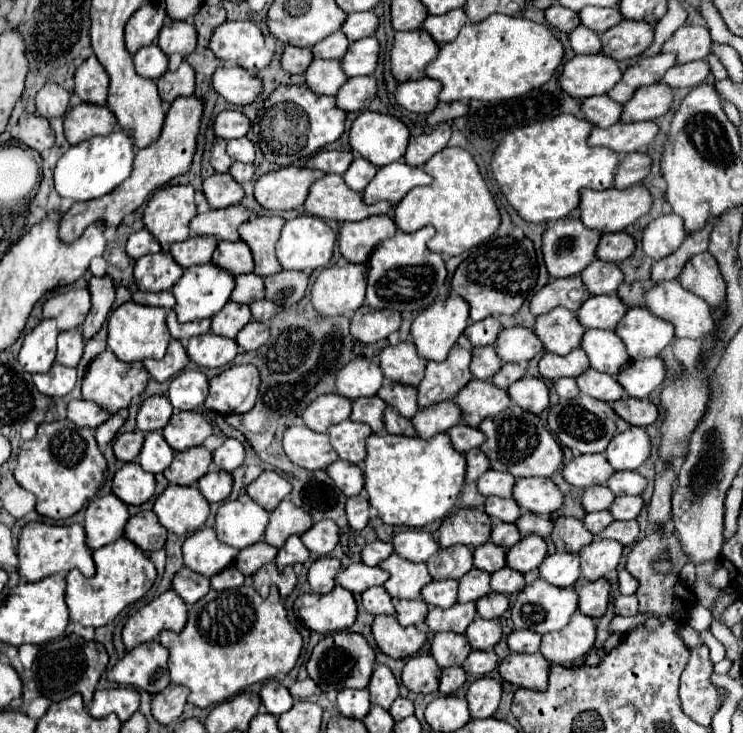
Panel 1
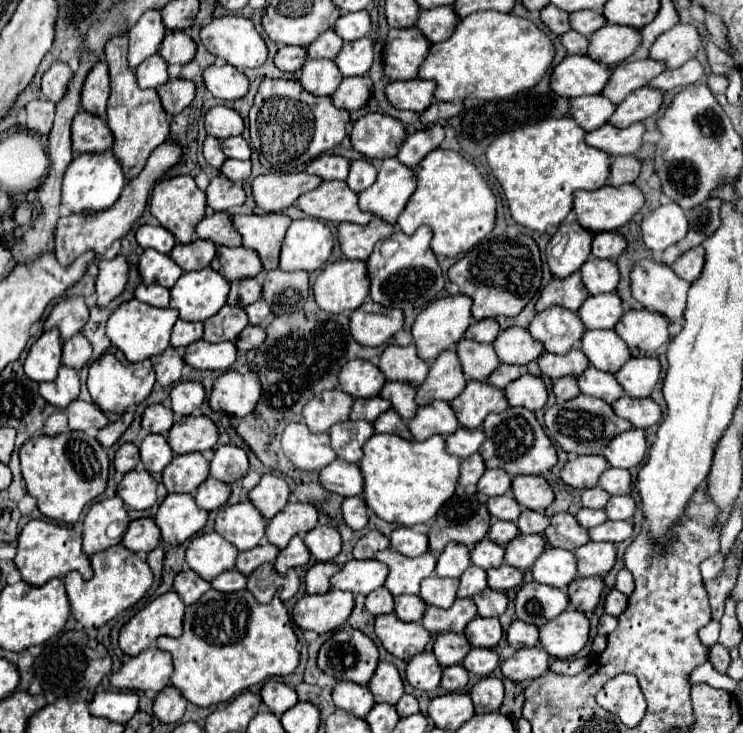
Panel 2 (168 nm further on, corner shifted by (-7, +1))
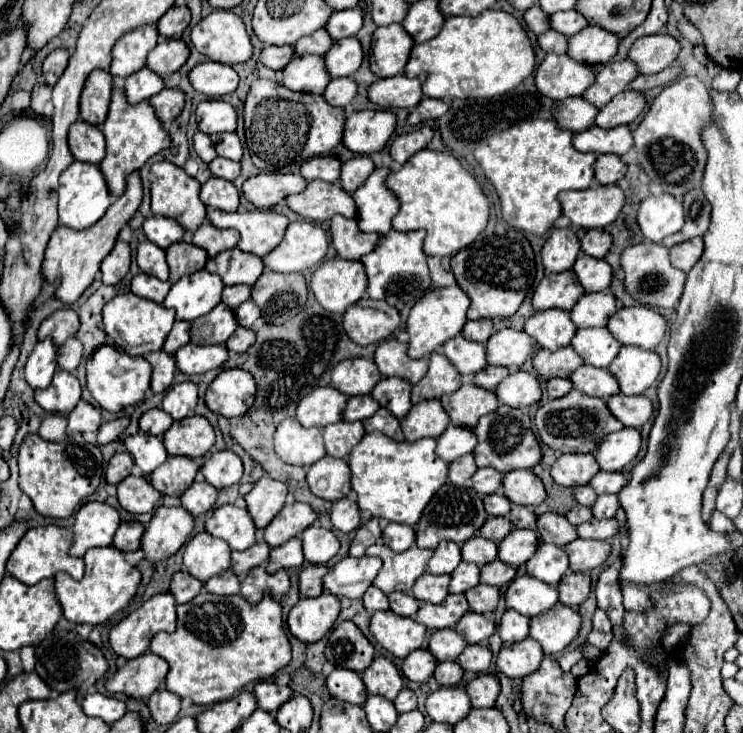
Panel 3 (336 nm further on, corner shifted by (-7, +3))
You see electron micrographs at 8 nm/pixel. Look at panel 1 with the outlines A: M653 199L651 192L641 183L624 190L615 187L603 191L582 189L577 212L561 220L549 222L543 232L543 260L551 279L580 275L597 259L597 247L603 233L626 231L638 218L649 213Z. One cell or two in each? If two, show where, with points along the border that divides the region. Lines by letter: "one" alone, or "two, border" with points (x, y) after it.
A: two, border (577, 212), (585, 226), (599, 230), (602, 233)

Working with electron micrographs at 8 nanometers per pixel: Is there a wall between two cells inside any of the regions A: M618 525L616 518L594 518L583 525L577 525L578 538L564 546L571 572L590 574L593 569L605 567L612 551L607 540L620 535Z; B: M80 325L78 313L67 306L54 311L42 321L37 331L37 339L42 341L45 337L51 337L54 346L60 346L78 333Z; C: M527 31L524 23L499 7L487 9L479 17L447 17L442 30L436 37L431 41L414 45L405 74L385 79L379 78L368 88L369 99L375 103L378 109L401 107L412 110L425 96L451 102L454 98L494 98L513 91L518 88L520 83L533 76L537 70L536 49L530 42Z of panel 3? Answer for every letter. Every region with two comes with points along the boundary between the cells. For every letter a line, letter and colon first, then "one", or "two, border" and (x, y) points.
A: two, border (578, 538), (592, 539), (606, 540)
B: one
C: two, border (404, 74), (413, 77), (423, 73), (426, 76), (421, 85), (424, 96)

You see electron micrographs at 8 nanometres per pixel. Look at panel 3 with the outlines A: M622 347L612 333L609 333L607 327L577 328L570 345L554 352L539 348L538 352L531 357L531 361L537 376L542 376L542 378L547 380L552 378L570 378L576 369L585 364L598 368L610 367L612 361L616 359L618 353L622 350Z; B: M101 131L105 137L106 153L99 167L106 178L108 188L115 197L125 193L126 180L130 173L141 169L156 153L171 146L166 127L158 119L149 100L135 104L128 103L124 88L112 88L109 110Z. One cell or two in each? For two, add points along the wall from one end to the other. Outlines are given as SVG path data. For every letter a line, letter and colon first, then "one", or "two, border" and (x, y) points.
A: two, border (571, 343), (571, 346), (585, 363)
B: one

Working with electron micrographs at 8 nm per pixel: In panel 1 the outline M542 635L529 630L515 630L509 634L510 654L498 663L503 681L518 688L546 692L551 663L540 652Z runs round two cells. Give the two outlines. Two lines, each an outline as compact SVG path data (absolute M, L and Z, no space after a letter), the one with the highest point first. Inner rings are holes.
M515 630L509 634L510 653L533 654L540 652L542 635L529 630Z
M541 652L510 653L498 663L498 671L503 681L515 687L543 693L548 688L551 666Z

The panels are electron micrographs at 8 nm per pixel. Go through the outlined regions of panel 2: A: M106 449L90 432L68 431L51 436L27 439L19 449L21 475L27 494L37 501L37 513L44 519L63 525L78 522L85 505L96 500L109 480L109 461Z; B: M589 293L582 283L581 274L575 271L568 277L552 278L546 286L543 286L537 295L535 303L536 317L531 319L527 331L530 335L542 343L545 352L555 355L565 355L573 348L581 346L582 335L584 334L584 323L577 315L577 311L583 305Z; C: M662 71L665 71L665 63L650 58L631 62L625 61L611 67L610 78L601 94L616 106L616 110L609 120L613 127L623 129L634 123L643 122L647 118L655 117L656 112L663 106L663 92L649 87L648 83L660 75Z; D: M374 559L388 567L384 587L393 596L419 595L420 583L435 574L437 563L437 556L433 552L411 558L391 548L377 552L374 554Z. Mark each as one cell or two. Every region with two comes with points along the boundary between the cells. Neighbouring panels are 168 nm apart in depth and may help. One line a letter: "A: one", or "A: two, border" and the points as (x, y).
A: one
B: two, border (536, 312), (552, 305), (563, 306), (576, 312)
C: two, border (647, 86), (641, 86), (632, 90), (616, 106)
D: one

